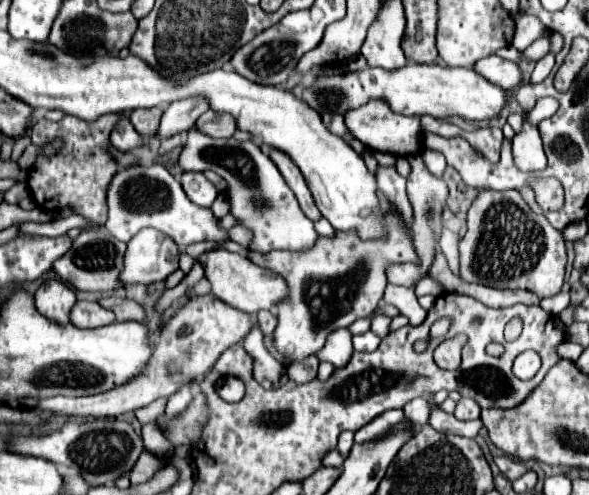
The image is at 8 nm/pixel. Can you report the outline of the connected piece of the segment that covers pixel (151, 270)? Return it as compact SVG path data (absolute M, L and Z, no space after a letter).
M142 229L128 241L124 269L120 273L122 285L164 281L178 269L178 245L156 229Z

